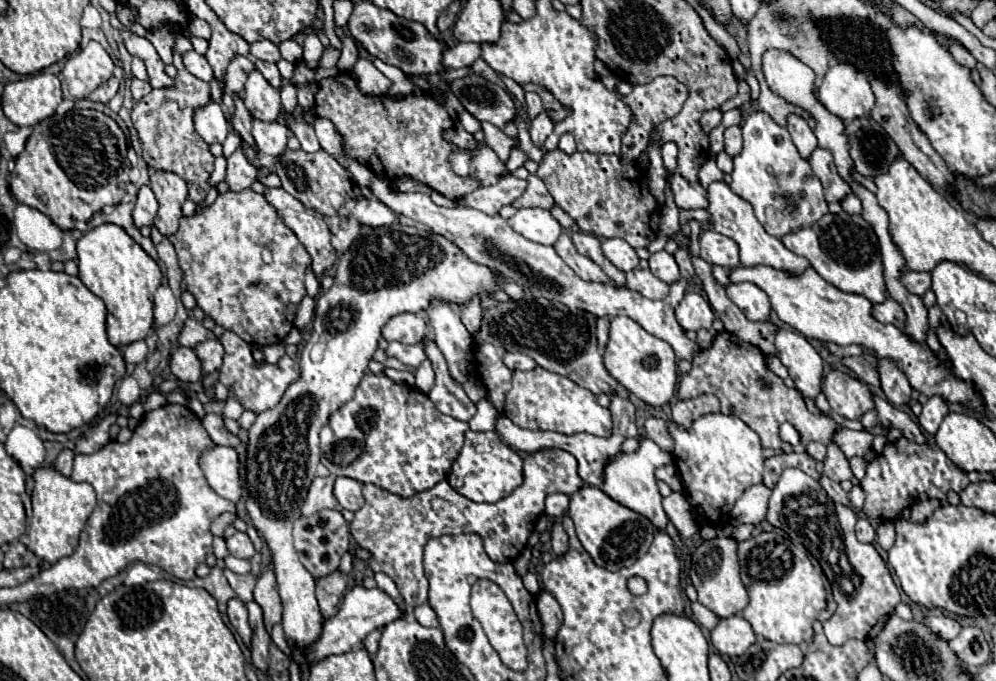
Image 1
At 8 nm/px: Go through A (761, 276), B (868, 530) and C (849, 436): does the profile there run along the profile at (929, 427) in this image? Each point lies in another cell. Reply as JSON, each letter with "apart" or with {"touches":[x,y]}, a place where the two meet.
{"A":{"touches":[940,396]},"B":"apart","C":"apart"}

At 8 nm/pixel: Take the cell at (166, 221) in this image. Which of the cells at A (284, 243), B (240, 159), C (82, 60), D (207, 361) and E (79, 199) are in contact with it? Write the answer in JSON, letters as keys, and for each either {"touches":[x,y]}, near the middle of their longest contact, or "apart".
{"A":{"touches":[178,228]},"B":"apart","C":"apart","D":"apart","E":"apart"}

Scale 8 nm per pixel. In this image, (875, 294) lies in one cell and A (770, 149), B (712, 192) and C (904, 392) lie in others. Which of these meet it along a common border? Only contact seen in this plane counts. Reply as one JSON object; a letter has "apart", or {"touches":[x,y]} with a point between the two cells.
{"A":{"touches":[804,227]},"B":{"touches":[795,252]},"C":"apart"}

